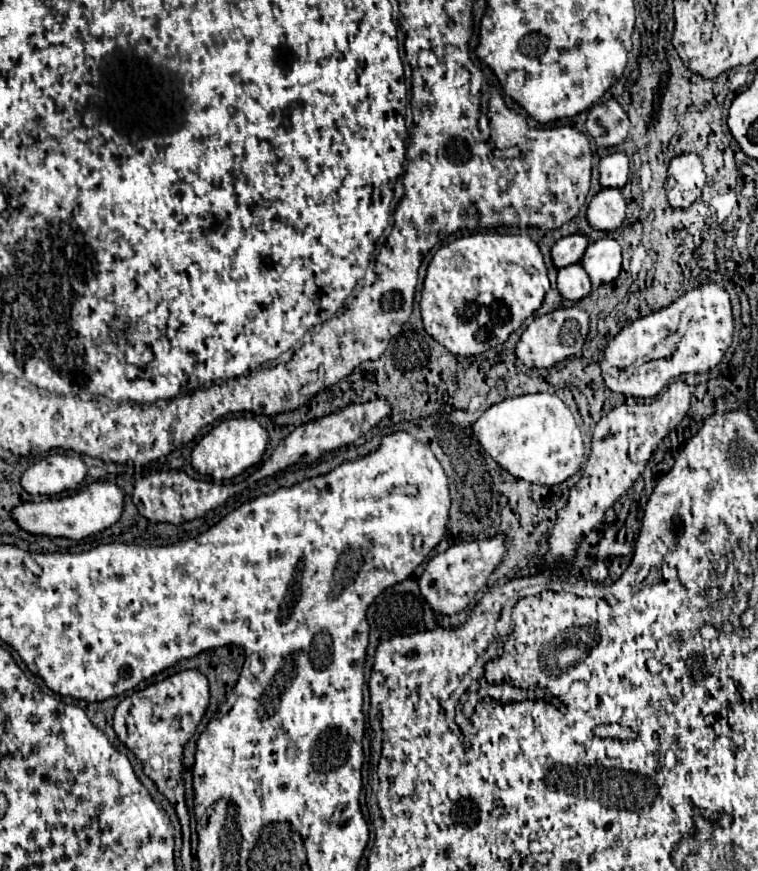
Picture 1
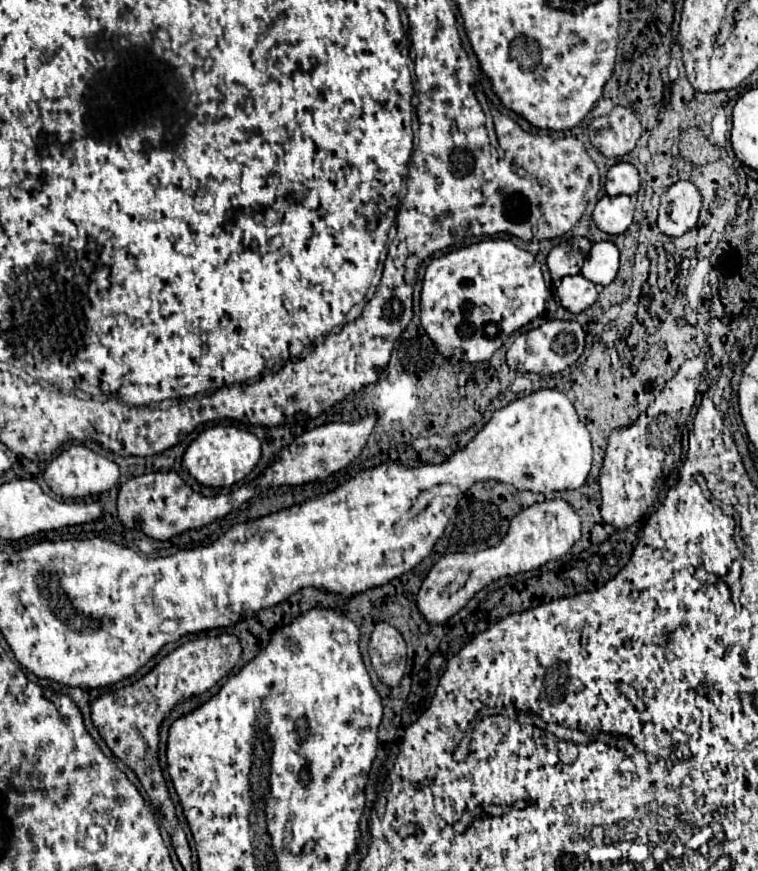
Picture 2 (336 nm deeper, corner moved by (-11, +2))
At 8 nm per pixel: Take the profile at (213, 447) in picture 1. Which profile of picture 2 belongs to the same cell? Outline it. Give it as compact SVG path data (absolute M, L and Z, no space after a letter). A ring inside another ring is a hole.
M210 426L204 432L198 434L198 438L186 448L184 456L182 456L182 468L198 482L204 486L212 486L212 488L222 488L222 486L232 486L236 482L240 482L242 478L246 478L256 462L260 460L260 442L258 438L248 432L248 430L240 430L236 426Z

